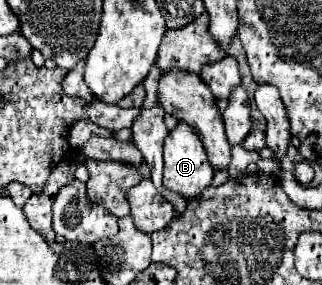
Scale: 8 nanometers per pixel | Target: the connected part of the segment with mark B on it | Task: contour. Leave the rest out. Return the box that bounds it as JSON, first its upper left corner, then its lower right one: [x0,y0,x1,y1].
[163,122,213,200]

